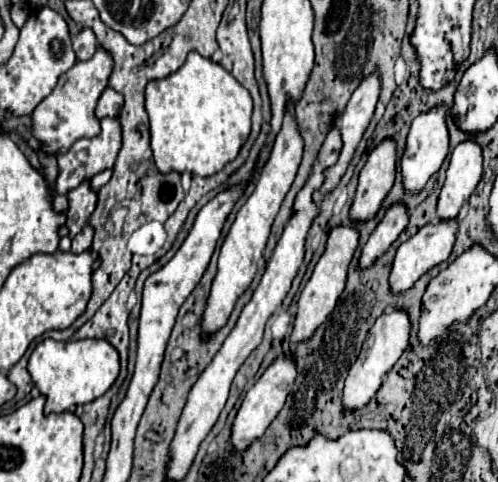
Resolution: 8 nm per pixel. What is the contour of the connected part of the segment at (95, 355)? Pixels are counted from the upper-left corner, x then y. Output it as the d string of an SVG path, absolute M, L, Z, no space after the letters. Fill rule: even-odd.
M44 340L40 342L28 360L28 372L34 380L34 386L46 396L44 412L66 412L74 410L78 404L88 404L100 398L118 378L120 360L116 348L106 340Z

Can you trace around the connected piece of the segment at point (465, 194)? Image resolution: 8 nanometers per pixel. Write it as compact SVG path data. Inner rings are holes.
M466 140L458 144L452 152L450 166L446 170L446 182L438 198L438 220L458 218L462 206L476 190L482 178L482 150L476 142Z

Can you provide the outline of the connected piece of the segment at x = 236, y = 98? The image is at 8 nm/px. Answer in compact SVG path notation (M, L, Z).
M190 52L186 62L162 80L150 80L146 84L146 112L150 118L150 148L154 154L156 168L162 174L168 172L192 172L198 176L212 176L226 162L234 160L250 134L250 116L252 116L252 98L250 92L220 64Z

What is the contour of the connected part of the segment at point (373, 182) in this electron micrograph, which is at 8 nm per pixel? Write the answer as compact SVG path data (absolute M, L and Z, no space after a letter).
M384 140L370 154L360 172L356 198L350 208L352 222L366 222L374 218L388 196L396 176L396 144L394 140Z

